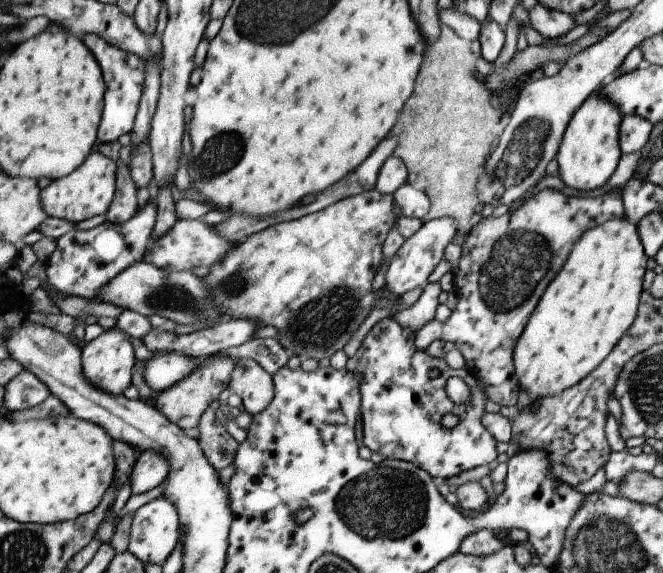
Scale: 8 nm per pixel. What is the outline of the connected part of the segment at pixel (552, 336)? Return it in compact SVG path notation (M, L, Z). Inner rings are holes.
M613 219L586 230L573 245L561 274L545 288L535 310L528 316L512 352L514 378L530 400L537 401L563 392L585 378L617 344L635 318L641 281L647 264L636 225L626 219Z

